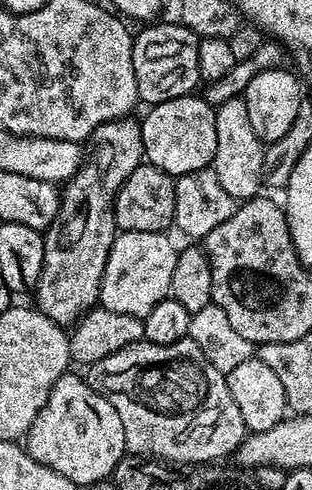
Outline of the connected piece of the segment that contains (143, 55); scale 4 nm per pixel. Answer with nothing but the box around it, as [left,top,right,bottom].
[133,20,201,104]

